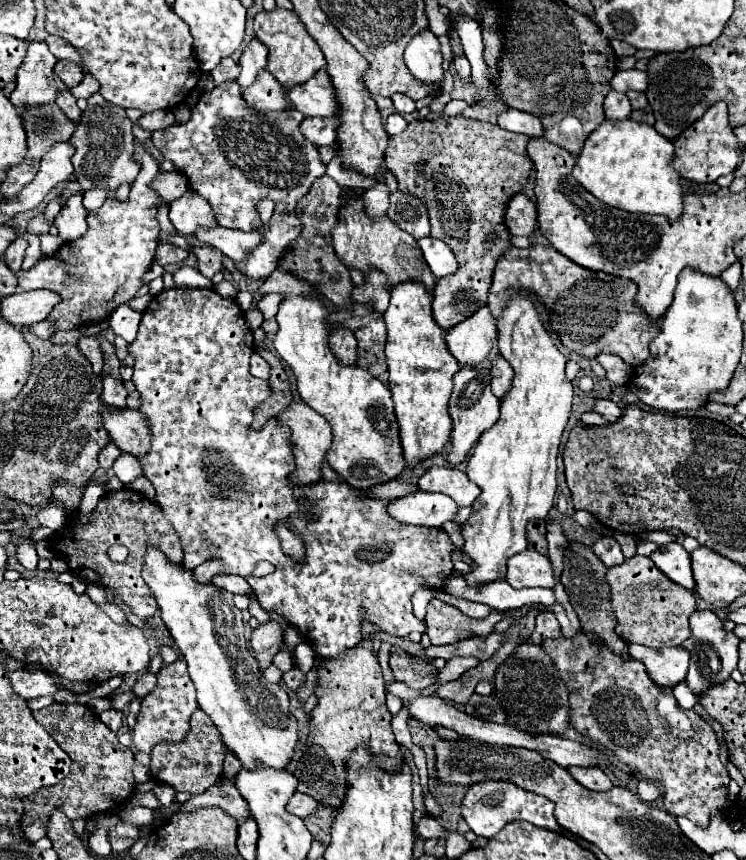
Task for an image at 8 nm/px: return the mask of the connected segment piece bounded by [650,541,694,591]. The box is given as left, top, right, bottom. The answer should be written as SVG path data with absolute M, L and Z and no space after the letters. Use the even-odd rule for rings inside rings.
M674 541L668 545L660 545L650 555L650 559L674 583L678 583L690 591L694 589L694 579L692 579L692 569L690 569L690 553L682 547L682 543Z

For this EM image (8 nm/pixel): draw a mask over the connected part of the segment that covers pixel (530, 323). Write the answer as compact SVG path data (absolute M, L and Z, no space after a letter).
M516 295L508 301L498 321L498 333L500 333L498 335L500 355L512 365L514 381L512 381L512 391L502 399L498 423L490 431L484 431L484 435L478 439L468 459L468 469L466 469L468 479L474 481L482 489L482 493L472 503L472 515L468 517L468 521L460 525L464 537L464 553L472 559L472 569L468 573L454 571L454 575L464 577L464 581L470 587L482 587L506 579L506 569L508 569L506 561L512 555L528 549L530 545L528 531L526 531L528 521L548 519L548 511L552 509L554 495L556 495L556 457L558 457L560 437L568 423L570 407L572 407L572 383L566 381L564 377L566 359L554 347L530 299Z

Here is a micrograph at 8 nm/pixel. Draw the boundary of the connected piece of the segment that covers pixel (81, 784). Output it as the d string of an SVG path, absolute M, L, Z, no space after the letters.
M52 703L40 711L34 711L34 719L48 731L48 735L70 755L72 771L70 775L52 787L42 787L24 799L24 817L20 827L28 841L38 841L44 837L44 823L52 811L62 809L72 821L78 817L92 817L96 813L118 811L132 793L134 793L134 775L132 775L132 751L118 741L118 735L110 731L100 717L82 703L62 705Z

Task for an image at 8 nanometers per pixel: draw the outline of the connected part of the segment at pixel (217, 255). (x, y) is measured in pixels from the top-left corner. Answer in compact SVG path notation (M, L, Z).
M196 247L194 255L198 257L198 269L212 279L218 271L222 271L222 253L212 247Z

